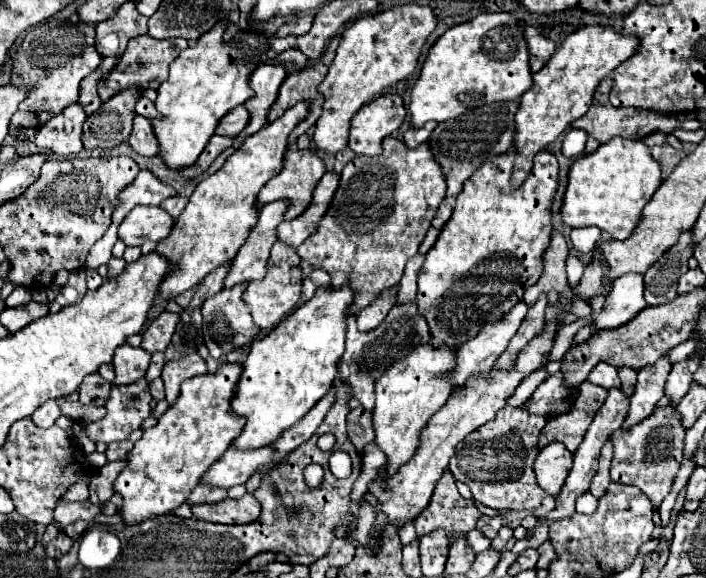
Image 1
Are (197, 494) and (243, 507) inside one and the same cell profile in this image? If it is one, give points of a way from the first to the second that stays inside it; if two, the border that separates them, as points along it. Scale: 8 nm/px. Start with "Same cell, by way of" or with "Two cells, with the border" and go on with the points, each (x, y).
Two cells, with the border (191, 505), (220, 502), (221, 500), (225, 500), (225, 498), (228, 497)

